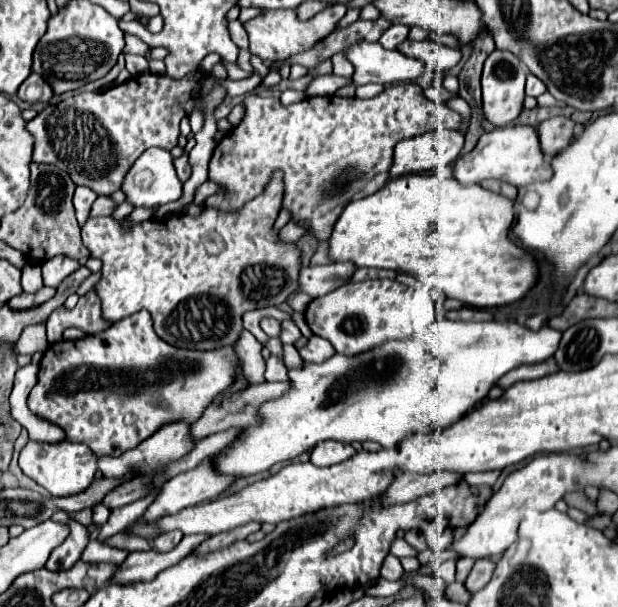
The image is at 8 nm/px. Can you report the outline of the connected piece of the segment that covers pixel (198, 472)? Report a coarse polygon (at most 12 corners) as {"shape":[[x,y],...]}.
{"shape":[[213,458],[165,482],[139,522],[209,502],[235,478]]}

